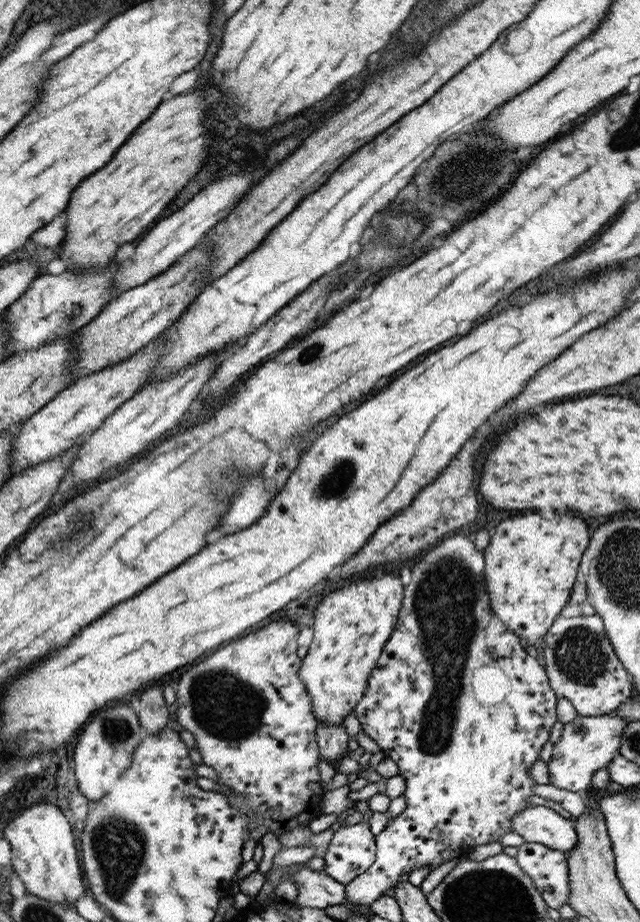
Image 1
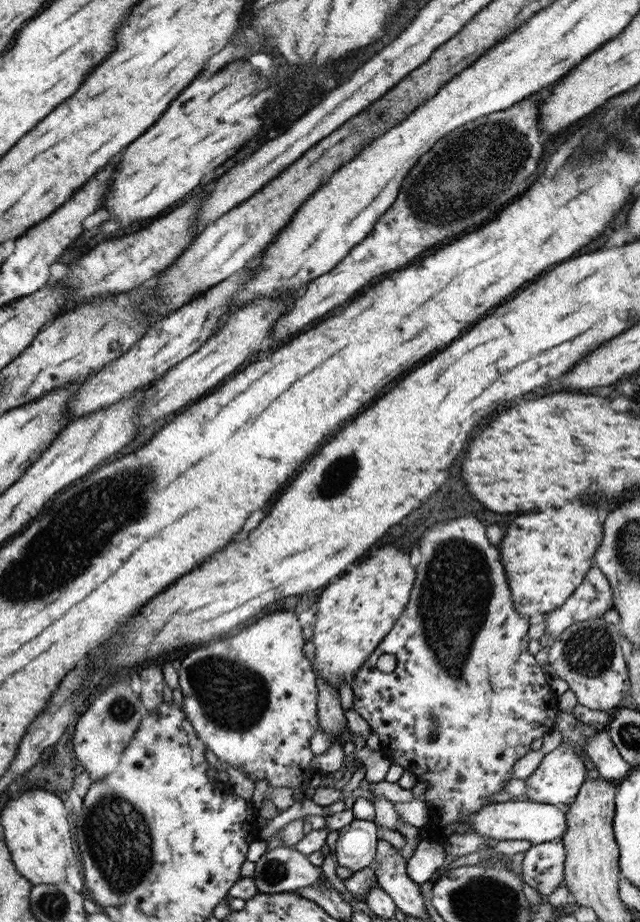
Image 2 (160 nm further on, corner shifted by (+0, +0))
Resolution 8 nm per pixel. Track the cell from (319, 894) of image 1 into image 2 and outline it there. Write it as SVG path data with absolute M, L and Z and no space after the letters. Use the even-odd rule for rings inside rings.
M282 846L258 857L252 879L262 893L295 892L297 888L327 881L320 867L311 865L307 856Z

